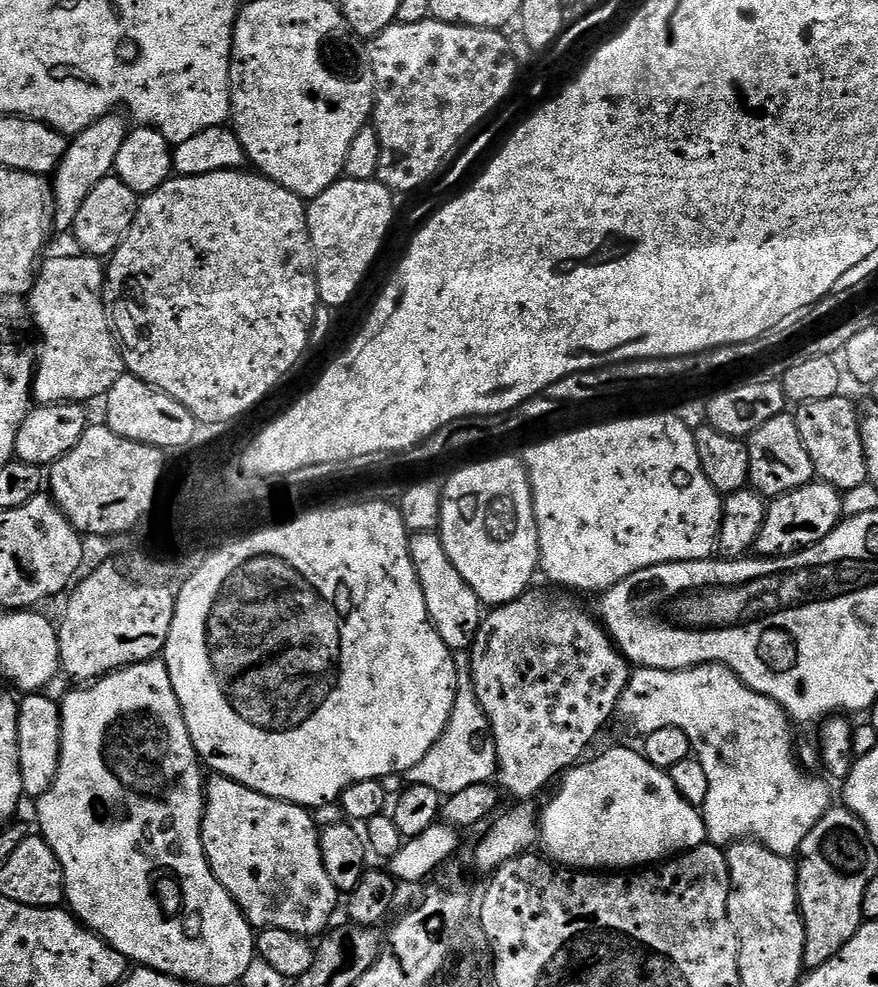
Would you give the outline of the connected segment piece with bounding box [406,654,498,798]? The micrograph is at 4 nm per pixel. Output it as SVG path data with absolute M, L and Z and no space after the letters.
M460 654L456 656L456 701L454 702L450 722L446 726L446 730L438 738L438 742L434 742L434 746L430 748L426 758L422 758L422 762L418 762L418 766L414 766L406 773L406 780L408 784L430 786L440 793L441 797L447 798L458 794L460 790L466 790L468 786L489 783L497 775L497 772L496 744L492 741L490 722L486 718L486 714L478 702L478 694L474 690L472 658L471 655Z

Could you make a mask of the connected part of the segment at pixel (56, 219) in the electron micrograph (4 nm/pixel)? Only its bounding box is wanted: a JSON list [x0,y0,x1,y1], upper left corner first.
[52,115,128,232]

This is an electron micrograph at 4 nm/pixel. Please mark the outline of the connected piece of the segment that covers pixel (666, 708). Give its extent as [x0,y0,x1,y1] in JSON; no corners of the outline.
[618,664,833,857]

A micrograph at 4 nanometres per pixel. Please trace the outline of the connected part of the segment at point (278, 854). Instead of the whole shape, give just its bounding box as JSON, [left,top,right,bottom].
[200,775,341,938]

